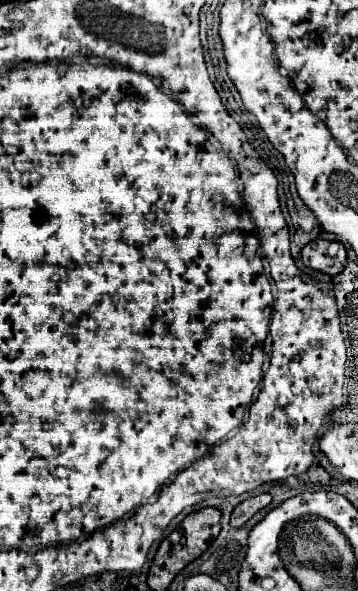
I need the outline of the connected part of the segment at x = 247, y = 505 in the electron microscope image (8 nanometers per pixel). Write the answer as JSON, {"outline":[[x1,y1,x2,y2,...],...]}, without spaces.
{"outline":[[259,494,259,496,253,496,249,500,243,500,239,506,235,506,235,510,231,514,231,526,235,526,235,528,243,526,251,516,255,516,259,510,267,508,269,504,271,504,269,494]]}

